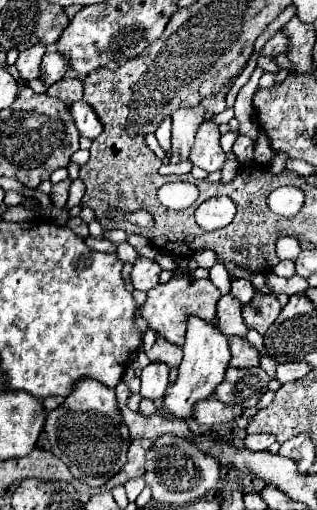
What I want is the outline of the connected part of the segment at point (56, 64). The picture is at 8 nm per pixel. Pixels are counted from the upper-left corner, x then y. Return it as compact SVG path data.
M48 49L46 55L44 55L44 59L42 59L40 79L44 81L44 85L50 87L56 81L60 81L68 69L70 69L70 65L66 63L66 59L62 59L62 55L58 55L58 51Z

